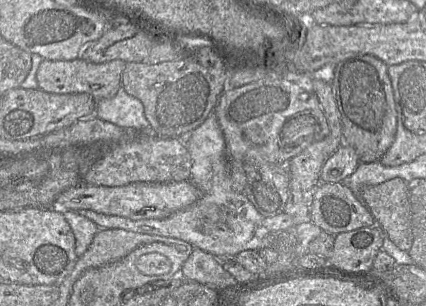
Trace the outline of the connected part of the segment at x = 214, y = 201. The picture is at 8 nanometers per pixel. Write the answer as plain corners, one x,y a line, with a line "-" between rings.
214,112
182,140
185,141
192,159
189,180
200,191
199,199
193,204
163,219
132,220
93,210
77,210
77,212
94,222
99,229
123,229
180,239
191,244
193,248
212,254
220,261
234,258
245,250
275,249
277,232
271,232
265,228
262,224
264,217
243,193
234,191
230,186
230,160
227,156
225,139

